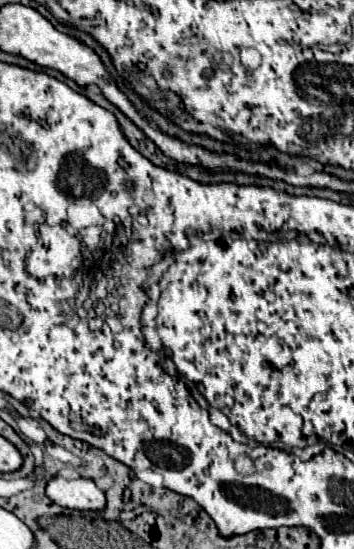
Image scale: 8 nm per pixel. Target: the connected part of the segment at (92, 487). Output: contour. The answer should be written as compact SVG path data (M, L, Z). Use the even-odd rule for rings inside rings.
M52 476L46 482L46 496L56 504L74 510L102 510L106 504L104 492L90 478L66 480L62 476Z

